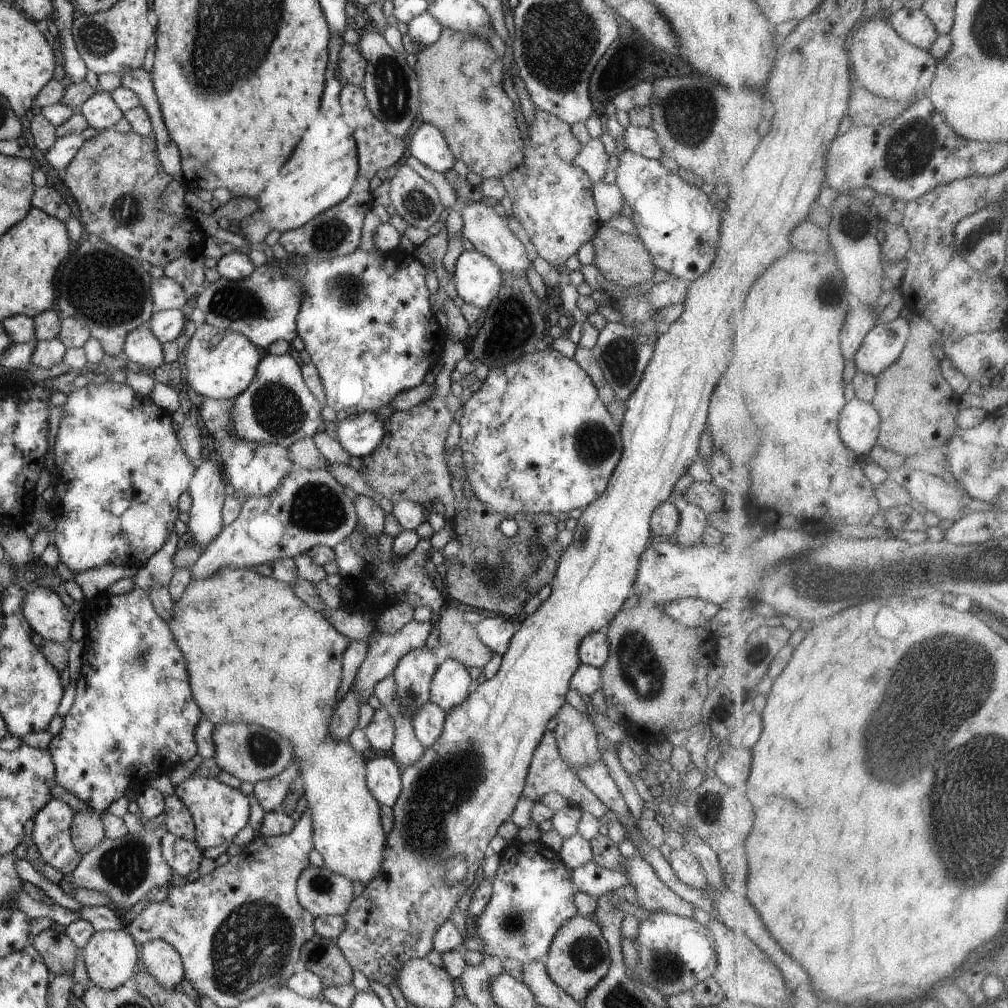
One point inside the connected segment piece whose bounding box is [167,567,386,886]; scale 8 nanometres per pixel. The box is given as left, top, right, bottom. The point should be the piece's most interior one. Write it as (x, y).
(255, 653)

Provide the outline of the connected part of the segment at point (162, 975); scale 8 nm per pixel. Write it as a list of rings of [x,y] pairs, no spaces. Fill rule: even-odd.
[[[148,941],[140,948],[141,967],[150,973],[160,986],[181,988],[184,979],[180,953],[166,941]]]

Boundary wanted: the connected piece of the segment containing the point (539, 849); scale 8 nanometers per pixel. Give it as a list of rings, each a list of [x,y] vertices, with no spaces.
[[[517,842],[515,844],[509,844],[499,854],[497,873],[495,874],[494,880],[491,883],[493,889],[490,900],[486,903],[484,912],[482,912],[482,914],[476,919],[478,927],[477,936],[482,940],[484,945],[484,950],[482,952],[485,954],[485,956],[490,955],[493,957],[498,957],[504,962],[507,960],[516,960],[523,965],[528,964],[529,962],[543,960],[546,954],[548,954],[548,950],[551,947],[555,934],[566,922],[569,922],[572,917],[577,915],[576,905],[574,904],[574,894],[576,893],[576,890],[572,882],[570,882],[570,876],[568,876],[568,867],[564,864],[564,861],[560,858],[560,856],[558,856],[558,853],[555,850],[544,846],[542,842]]]

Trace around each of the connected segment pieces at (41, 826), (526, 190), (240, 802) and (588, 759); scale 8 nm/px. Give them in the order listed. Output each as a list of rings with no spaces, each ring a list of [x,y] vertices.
[[[51,798],[35,815],[31,839],[43,862],[68,876],[84,856],[71,839],[75,812],[69,802]]]
[[[535,109],[534,118],[531,121],[525,120],[525,122],[526,134],[521,136],[522,164],[510,170],[500,182],[506,191],[507,207],[522,228],[526,230],[538,256],[557,268],[557,266],[564,265],[572,254],[578,253],[582,246],[590,243],[591,238],[601,226],[593,199],[594,180],[588,175],[588,172],[584,172],[574,163],[583,144],[580,144],[572,134],[571,125],[540,109]]]
[[[216,777],[185,779],[175,786],[175,795],[190,811],[195,826],[195,843],[204,851],[233,838],[249,823],[251,799],[240,789],[220,782]]]
[[[568,702],[560,707],[556,716],[557,748],[569,767],[588,766],[600,760],[597,729],[592,720]]]

